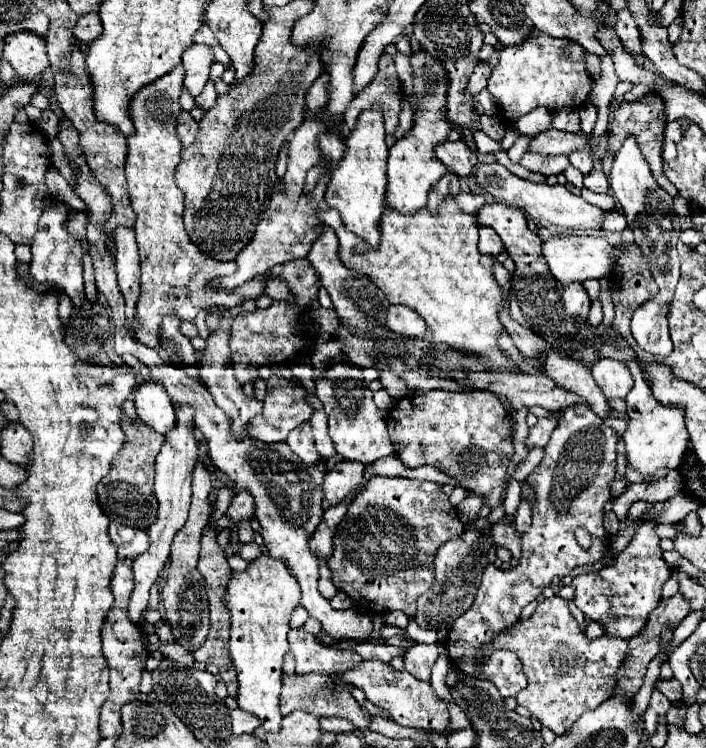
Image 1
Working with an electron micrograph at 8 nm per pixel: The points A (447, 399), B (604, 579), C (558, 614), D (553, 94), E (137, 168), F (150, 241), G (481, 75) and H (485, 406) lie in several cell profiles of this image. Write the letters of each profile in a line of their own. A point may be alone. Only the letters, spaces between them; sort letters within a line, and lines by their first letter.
A H
B
C
D
E F
G

